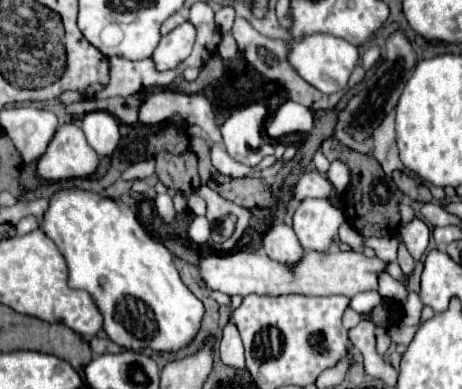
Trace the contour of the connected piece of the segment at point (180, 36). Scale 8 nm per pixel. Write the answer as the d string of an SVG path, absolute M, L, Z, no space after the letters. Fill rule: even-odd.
M185 20L181 26L177 26L167 36L163 36L153 52L157 70L171 70L179 62L183 62L191 54L195 34L197 34L195 26L189 20Z

